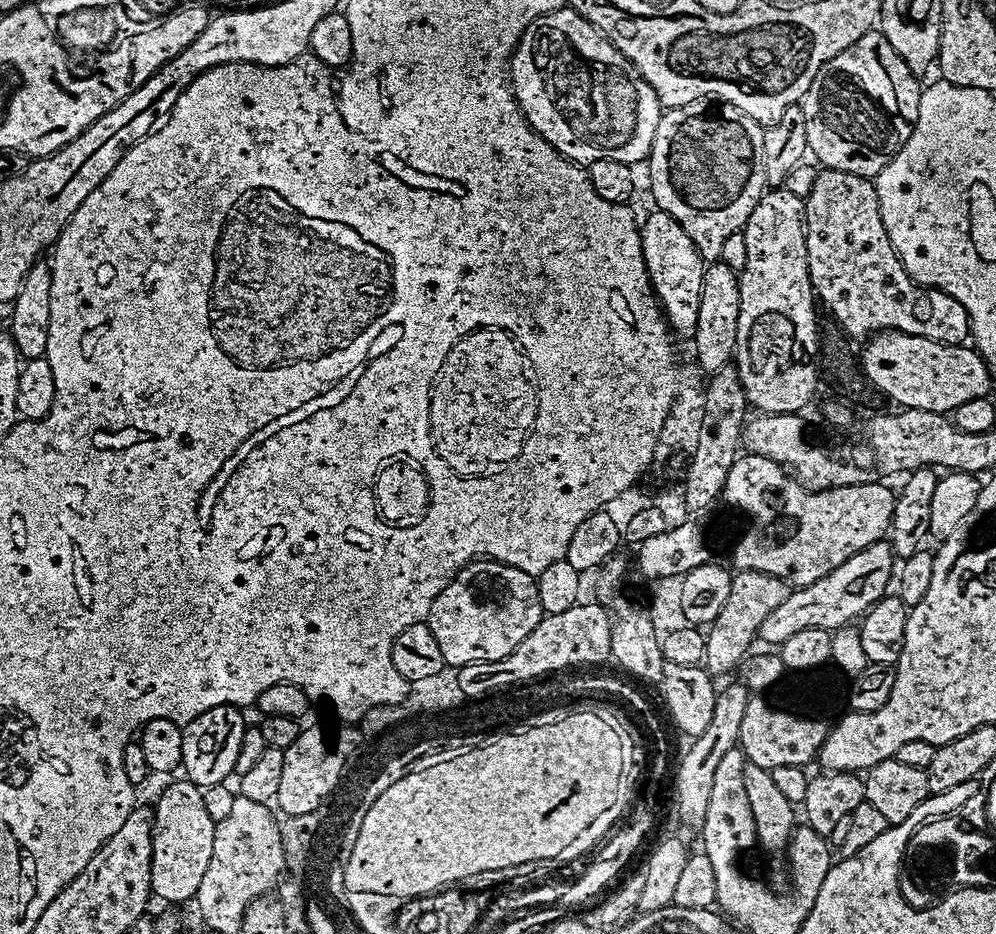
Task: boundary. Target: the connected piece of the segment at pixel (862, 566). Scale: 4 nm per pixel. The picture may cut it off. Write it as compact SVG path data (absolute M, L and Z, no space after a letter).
M886 540L872 543L858 554L852 555L830 574L824 575L818 582L805 584L791 591L786 602L772 610L762 620L762 625L759 626L757 632L757 639L760 642L768 643L765 645L778 646L801 630L826 629L833 632L837 628L847 627L887 593L889 589L887 586L891 576L893 579L895 568L896 555L892 550L891 543Z

